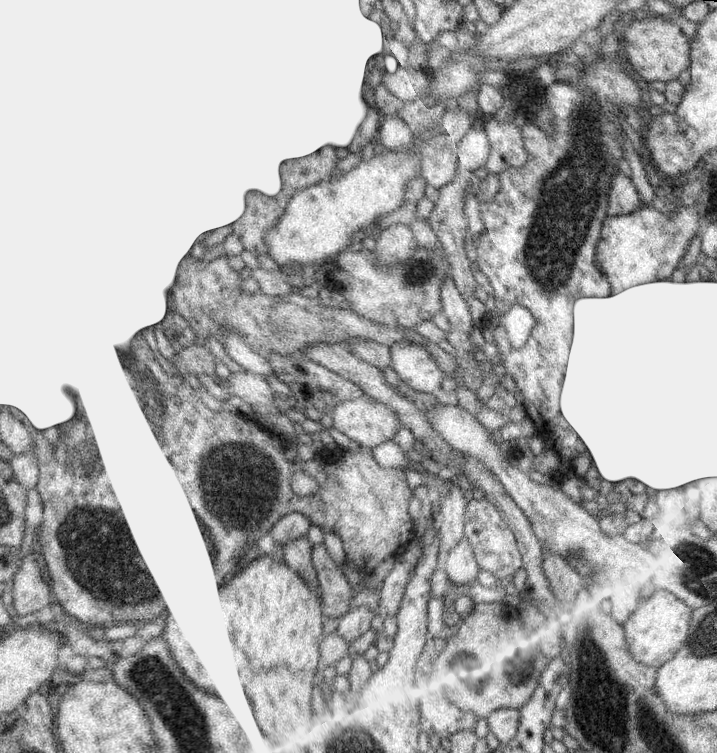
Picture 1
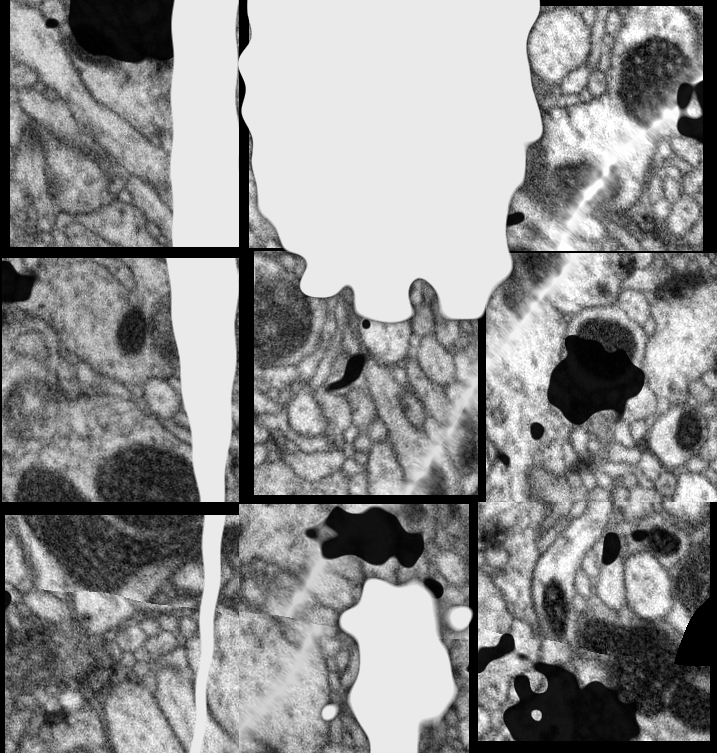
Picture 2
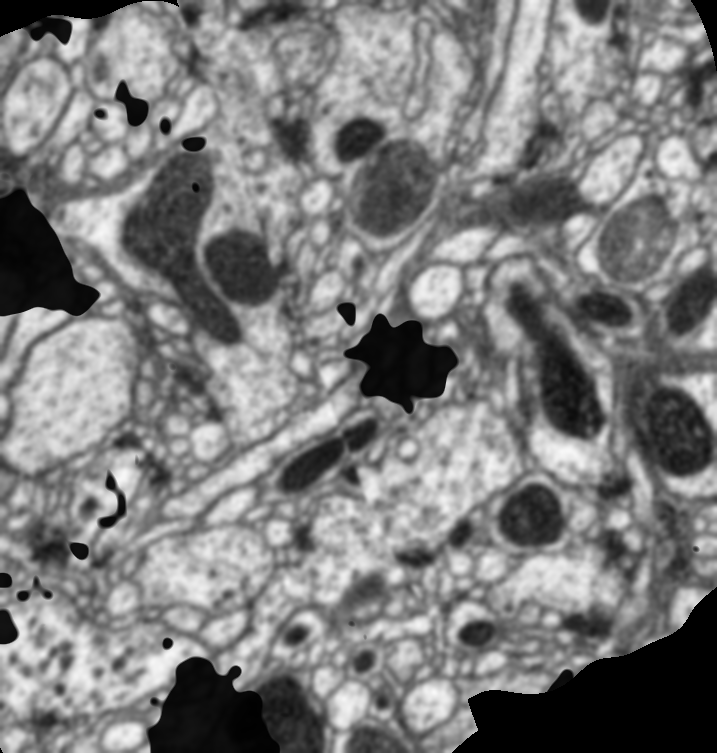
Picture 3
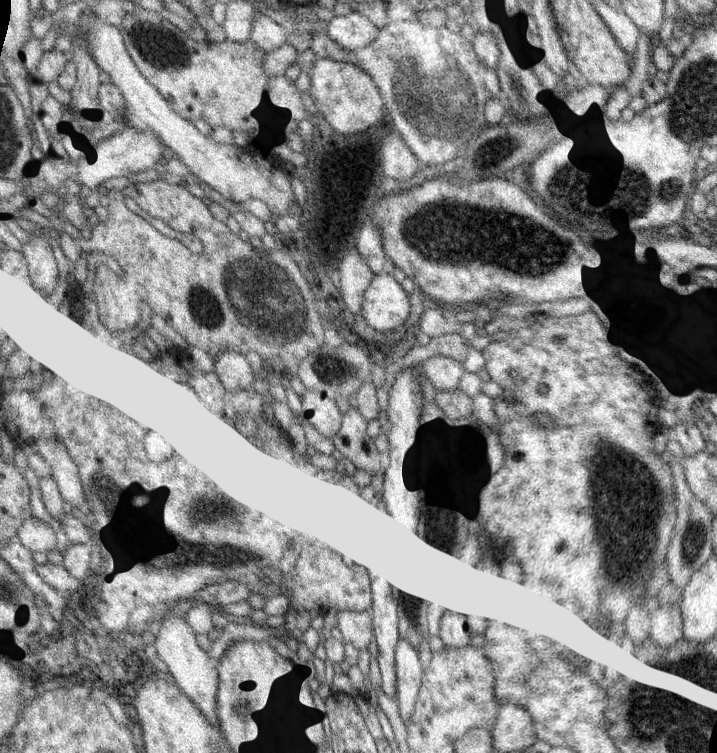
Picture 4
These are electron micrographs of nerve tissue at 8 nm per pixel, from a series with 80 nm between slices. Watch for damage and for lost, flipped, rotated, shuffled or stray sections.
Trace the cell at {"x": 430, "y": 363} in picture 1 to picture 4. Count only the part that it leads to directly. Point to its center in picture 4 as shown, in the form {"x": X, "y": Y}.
{"x": 386, "y": 305}

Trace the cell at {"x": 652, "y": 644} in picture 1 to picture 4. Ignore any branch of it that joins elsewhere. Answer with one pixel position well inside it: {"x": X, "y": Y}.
{"x": 704, "y": 600}

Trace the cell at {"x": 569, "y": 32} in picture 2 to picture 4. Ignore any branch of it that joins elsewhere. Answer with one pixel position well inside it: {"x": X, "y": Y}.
{"x": 591, "y": 46}

